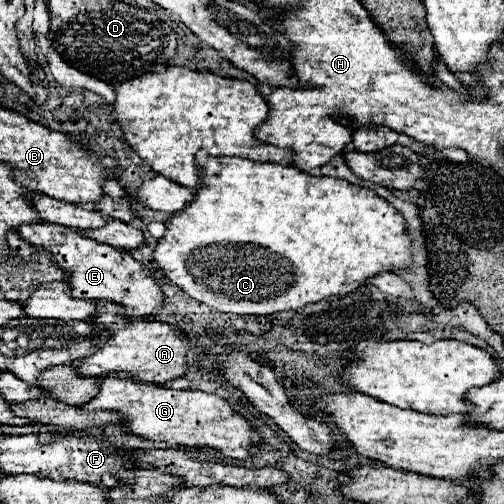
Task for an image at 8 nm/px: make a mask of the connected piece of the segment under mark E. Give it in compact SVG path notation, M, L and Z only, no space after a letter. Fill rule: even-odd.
M32 224L20 226L18 234L34 246L42 246L46 252L52 254L52 262L58 264L62 270L70 272L70 286L74 298L86 300L114 300L128 308L128 314L136 320L148 320L152 312L164 306L164 292L156 284L150 270L132 258L128 250L100 244L94 238L86 238L82 232L74 228L60 228L60 224Z

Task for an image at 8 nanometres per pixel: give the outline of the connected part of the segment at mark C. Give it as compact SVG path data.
M204 152L196 156L196 164L202 168L202 182L200 188L194 194L192 204L174 214L172 220L168 222L168 232L166 236L158 242L154 250L154 260L158 266L164 270L164 274L178 284L184 292L188 292L194 300L200 300L208 304L214 310L220 312L232 312L232 314L274 314L282 310L300 310L306 304L320 302L328 296L344 296L350 294L358 288L366 286L366 280L384 274L384 272L394 272L400 268L410 268L414 264L412 260L412 236L406 230L406 220L404 216L384 198L380 198L374 190L362 188L356 184L350 184L340 178L330 178L330 176L310 176L308 172L302 172L294 166L286 164L272 164L272 162L254 162L254 160L244 160L244 158L210 158Z

